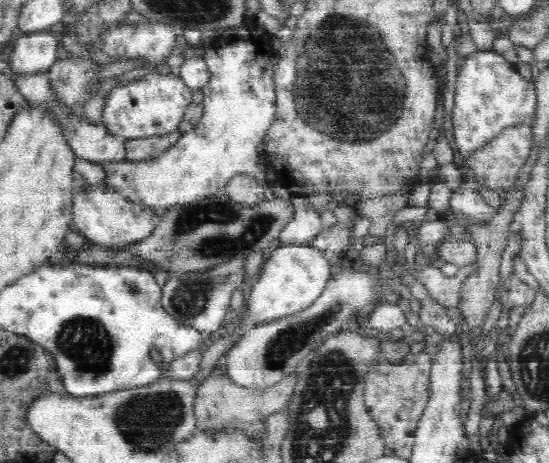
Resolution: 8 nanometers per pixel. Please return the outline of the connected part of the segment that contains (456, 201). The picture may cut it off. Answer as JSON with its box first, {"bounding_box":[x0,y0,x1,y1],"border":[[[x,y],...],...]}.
{"bounding_box":[449,180,496,223],"border":[[[470,180],[463,182],[458,191],[452,191],[449,207],[456,212],[475,217],[481,223],[490,221],[496,213],[492,206],[478,193]]]}

